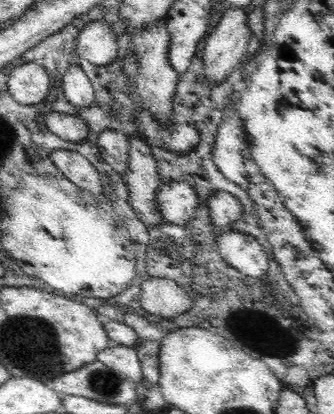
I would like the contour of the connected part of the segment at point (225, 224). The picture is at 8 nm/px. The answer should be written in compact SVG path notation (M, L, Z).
M213 191L206 199L210 232L218 237L231 230L230 224L241 219L242 204L236 197L224 191Z

